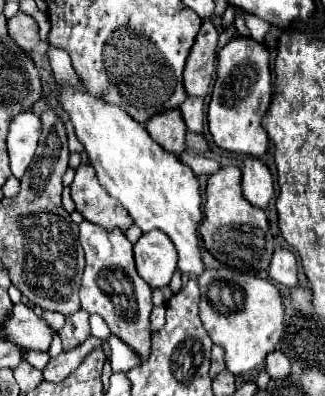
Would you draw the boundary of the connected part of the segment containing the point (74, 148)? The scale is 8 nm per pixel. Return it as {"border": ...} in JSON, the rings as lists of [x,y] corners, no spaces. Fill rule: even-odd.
{"border":[[[65,122],[65,130],[67,130],[69,152],[79,152],[79,154],[83,154],[83,144],[77,140],[77,136],[75,136],[75,130],[73,130],[73,124],[71,124],[71,122]]]}

